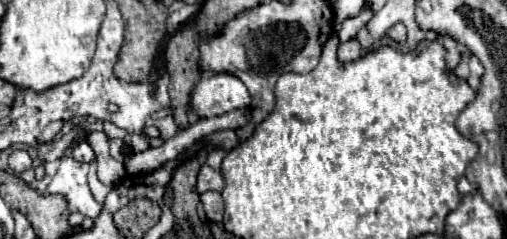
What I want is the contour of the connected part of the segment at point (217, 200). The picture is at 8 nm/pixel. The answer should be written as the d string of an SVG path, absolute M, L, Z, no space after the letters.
M202 193L200 195L200 201L204 205L204 213L206 213L206 221L212 221L212 223L220 223L224 217L224 200L220 193Z

